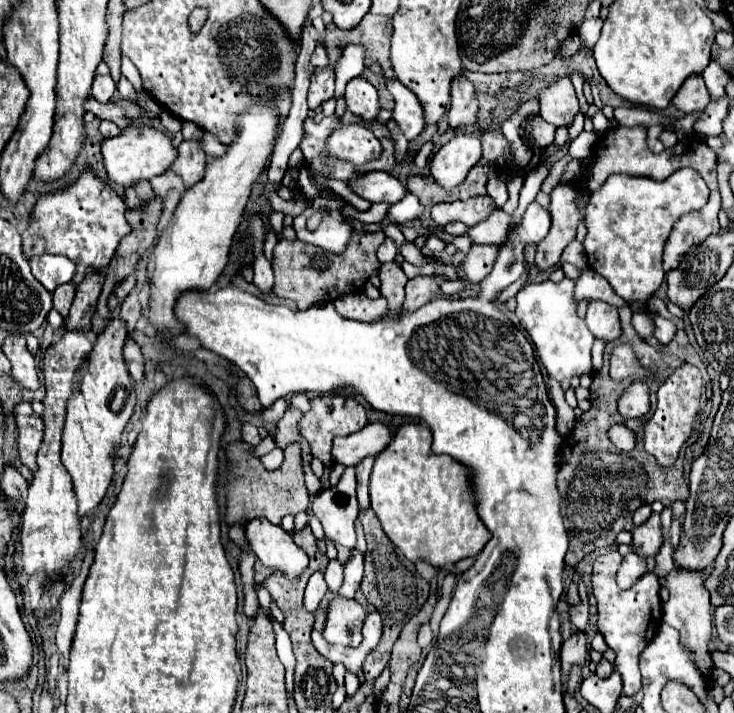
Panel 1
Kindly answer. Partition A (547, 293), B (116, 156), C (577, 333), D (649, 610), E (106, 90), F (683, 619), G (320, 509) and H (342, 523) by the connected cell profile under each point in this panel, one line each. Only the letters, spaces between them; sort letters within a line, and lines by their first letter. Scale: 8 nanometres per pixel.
A C
B
D
E
F
G H

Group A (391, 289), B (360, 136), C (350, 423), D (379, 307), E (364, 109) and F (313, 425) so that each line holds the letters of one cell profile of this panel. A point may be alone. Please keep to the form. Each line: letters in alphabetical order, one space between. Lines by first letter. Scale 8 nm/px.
A
B
C F
D
E

